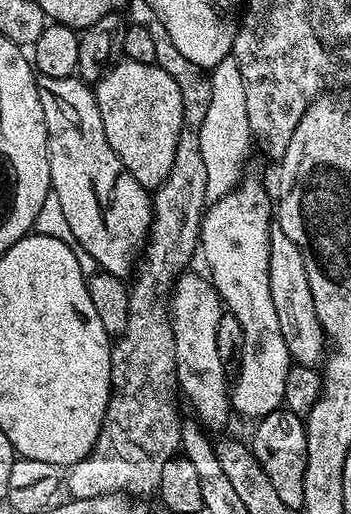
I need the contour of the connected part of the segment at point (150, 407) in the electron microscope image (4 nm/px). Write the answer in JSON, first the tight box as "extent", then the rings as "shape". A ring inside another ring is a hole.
{"extent":[65,16,211,498],"shape":[[[154,16],[148,17],[145,24],[153,35],[153,44],[157,51],[155,65],[159,66],[173,80],[177,80],[177,88],[181,88],[183,101],[183,127],[177,140],[177,156],[173,156],[173,168],[169,168],[169,176],[165,184],[153,194],[153,217],[151,232],[147,236],[141,250],[141,257],[133,271],[133,279],[129,286],[127,299],[127,323],[122,334],[111,348],[111,395],[105,408],[105,420],[101,424],[101,432],[95,441],[95,447],[87,453],[87,457],[76,462],[65,474],[65,490],[71,498],[96,498],[102,494],[122,494],[127,496],[154,495],[158,491],[161,480],[161,468],[165,462],[177,454],[180,449],[181,414],[175,411],[175,394],[177,398],[177,379],[175,377],[175,345],[169,321],[169,299],[171,289],[179,275],[188,269],[191,257],[196,257],[199,245],[199,229],[203,223],[203,215],[208,207],[205,196],[205,160],[201,156],[201,140],[199,125],[205,120],[205,112],[209,112],[209,96],[211,95],[211,79],[204,67],[193,64],[181,56],[179,49],[173,44],[169,32],[165,32],[165,24]]]}

